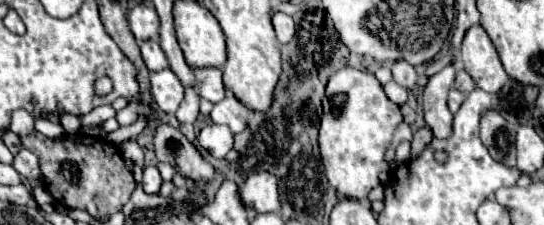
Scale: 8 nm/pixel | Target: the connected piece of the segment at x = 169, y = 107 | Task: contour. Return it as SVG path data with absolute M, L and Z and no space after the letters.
M165 68L163 72L151 72L149 78L151 78L151 94L157 106L165 114L175 114L183 100L183 86L179 78L169 68Z

